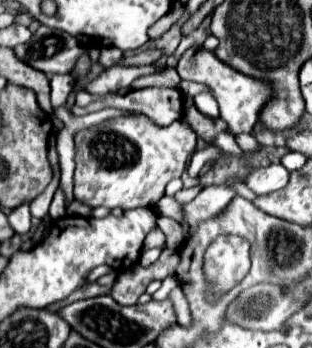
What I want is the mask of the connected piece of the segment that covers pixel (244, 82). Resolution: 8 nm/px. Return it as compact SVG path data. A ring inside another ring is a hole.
M194 45L194 47L186 49L176 65L176 71L182 79L202 83L210 89L212 97L218 103L220 119L224 119L228 123L228 129L234 135L250 133L254 129L254 125L258 123L258 111L262 109L262 105L266 105L266 101L270 101L270 97L268 97L270 85L266 85L266 81L256 81L254 77L246 77L246 75L226 67L226 63L218 61L218 57L212 55L212 51L204 49L202 45Z

